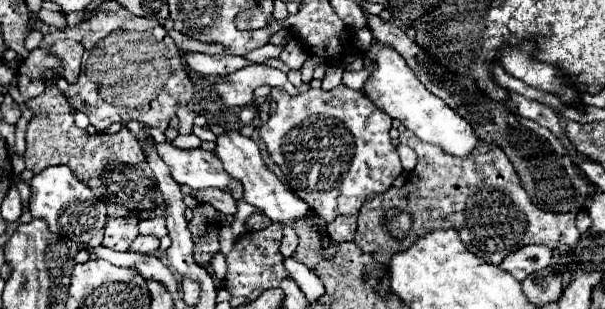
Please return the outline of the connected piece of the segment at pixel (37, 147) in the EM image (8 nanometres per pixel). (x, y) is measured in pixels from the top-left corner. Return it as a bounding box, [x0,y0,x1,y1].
[24,85,166,219]

